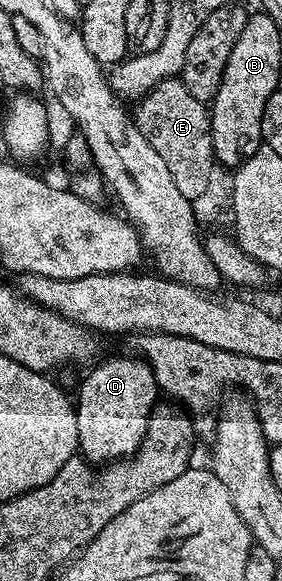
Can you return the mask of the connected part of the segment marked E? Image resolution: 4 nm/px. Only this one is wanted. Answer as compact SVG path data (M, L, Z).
M179 78L162 81L150 94L139 100L135 107L135 125L144 134L154 153L158 153L162 161L166 161L166 169L170 169L170 177L174 179L178 193L193 201L199 201L200 198L203 200L208 194L208 179L214 170L212 120L209 108L202 101L198 101L198 97L191 95L190 89L186 89L186 85L181 83Z

